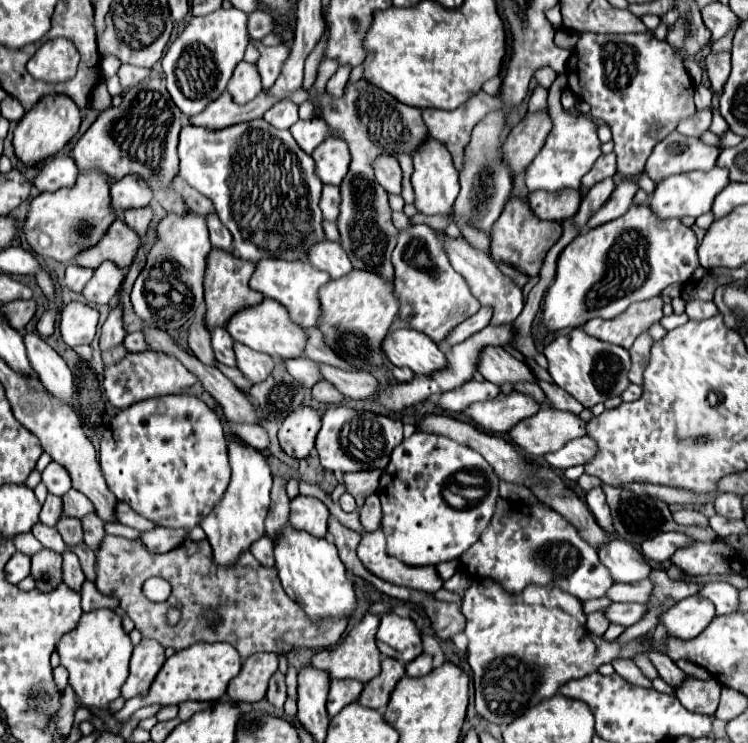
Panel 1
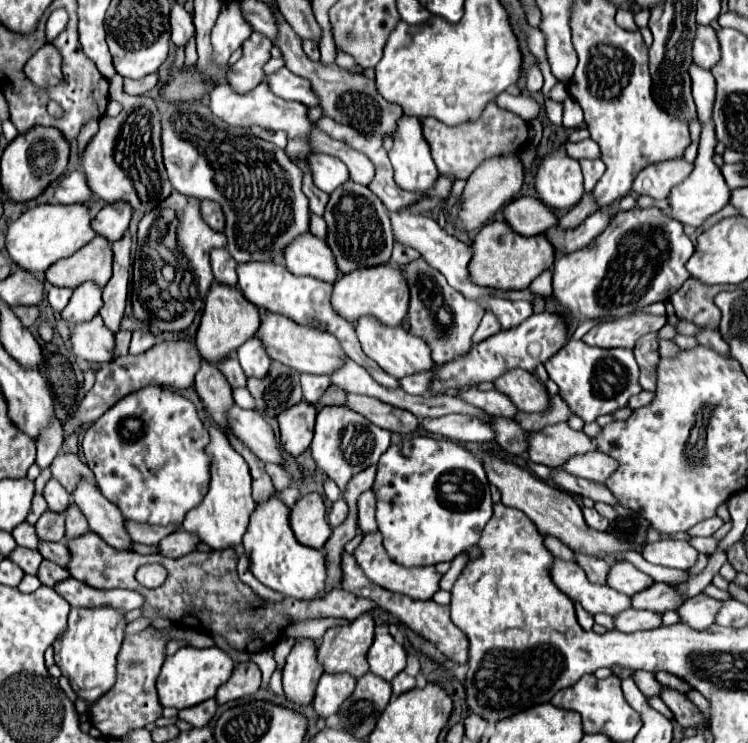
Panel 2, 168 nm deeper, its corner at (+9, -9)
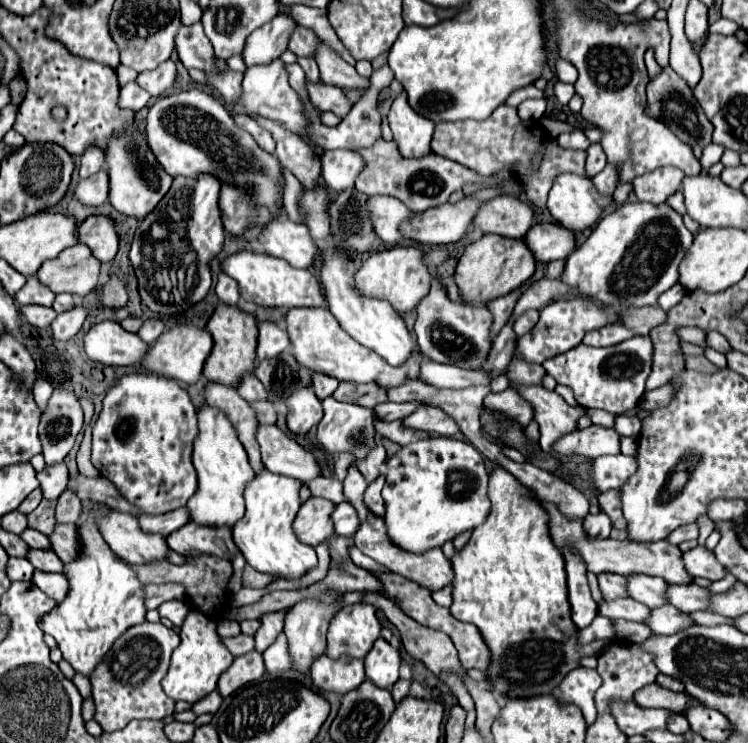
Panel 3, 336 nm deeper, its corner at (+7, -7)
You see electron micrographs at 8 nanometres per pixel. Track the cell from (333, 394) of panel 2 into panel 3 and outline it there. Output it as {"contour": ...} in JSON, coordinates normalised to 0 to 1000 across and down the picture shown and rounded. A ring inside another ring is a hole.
{"contour":[[[455,514],[455,520],[447,528],[449,538],[481,544],[487,549],[500,549],[508,541],[516,541],[516,525],[503,517],[473,517],[473,514]]]}

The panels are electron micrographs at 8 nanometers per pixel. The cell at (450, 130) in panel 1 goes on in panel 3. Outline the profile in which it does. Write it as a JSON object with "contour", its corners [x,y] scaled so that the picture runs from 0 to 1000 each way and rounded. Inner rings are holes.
{"contour":[[[676,140],[666,143],[660,153],[655,153],[650,162],[618,162],[618,164],[586,164],[578,186],[578,205],[588,207],[594,213],[602,213],[642,237],[658,237],[674,226],[690,226],[690,237],[703,248],[703,266],[711,277],[727,280],[733,258],[738,253],[738,245],[751,231],[767,231],[775,237],[783,237],[781,218],[783,205],[778,202],[757,202],[746,194],[738,194],[733,188],[733,180],[727,180],[727,172],[717,162],[695,162],[690,153],[690,145],[682,145]],[[725,205],[722,215],[722,231],[711,226],[714,207]]]}

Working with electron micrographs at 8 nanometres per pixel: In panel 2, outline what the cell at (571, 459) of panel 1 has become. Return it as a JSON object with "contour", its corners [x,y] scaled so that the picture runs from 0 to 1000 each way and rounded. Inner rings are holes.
{"contour":[[[794,606],[794,608],[783,608],[778,614],[765,614],[749,630],[773,643],[807,649],[821,635],[821,630],[826,630],[826,622],[816,614]]]}

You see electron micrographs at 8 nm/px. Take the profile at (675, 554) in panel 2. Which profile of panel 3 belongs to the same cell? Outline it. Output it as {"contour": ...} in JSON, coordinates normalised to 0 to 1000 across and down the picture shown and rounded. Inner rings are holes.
{"contour":[[[939,735],[920,740],[912,751],[914,751],[914,762],[920,773],[925,775],[941,775],[949,781],[965,781],[971,775],[971,764],[957,754],[957,748],[949,740]]]}

